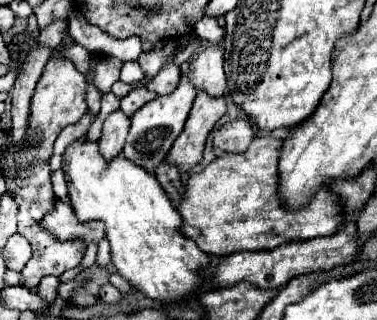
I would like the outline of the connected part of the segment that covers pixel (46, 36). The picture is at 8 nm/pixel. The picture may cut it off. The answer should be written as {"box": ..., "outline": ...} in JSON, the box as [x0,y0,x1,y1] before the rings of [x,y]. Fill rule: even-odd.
{"box":[38,20,68,48],"outline":[[[54,20],[54,22],[50,22],[46,28],[40,30],[38,44],[46,44],[50,48],[56,48],[56,44],[60,44],[62,38],[64,38],[66,28],[68,28],[68,20]]]}

